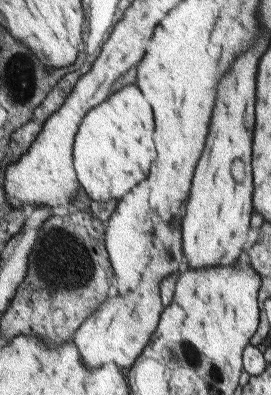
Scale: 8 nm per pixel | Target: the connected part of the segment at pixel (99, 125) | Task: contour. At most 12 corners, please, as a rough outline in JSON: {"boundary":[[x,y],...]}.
{"boundary":[[129,83],[77,125],[91,201],[120,200],[157,157],[153,113]]}

